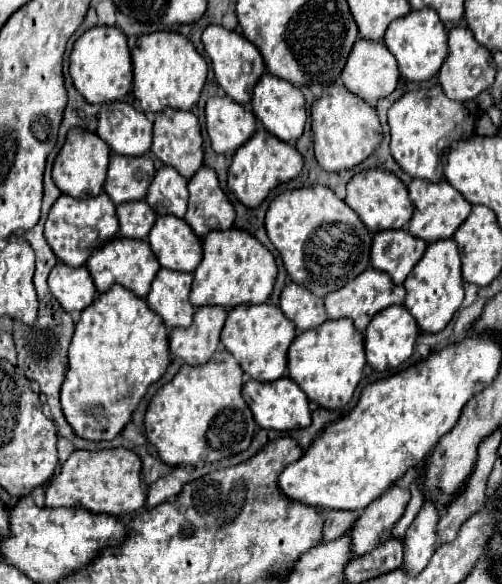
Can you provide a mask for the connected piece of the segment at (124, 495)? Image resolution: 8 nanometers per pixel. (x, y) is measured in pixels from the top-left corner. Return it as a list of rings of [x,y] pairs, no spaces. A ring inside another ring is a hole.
[[[103,449],[103,451],[73,451],[71,457],[61,467],[61,473],[55,475],[47,485],[47,507],[81,507],[91,513],[107,515],[127,515],[139,511],[145,505],[145,489],[141,487],[141,459],[129,449]]]

